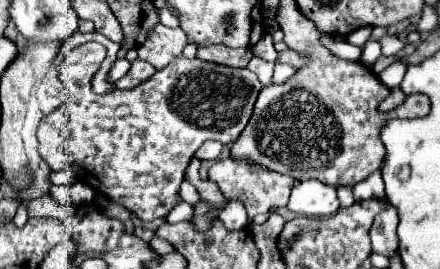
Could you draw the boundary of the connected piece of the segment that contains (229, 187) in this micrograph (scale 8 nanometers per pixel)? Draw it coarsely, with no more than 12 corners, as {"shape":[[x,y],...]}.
{"shape":[[222,158],[208,178],[228,200],[242,202],[250,220],[284,208],[290,176]]}

